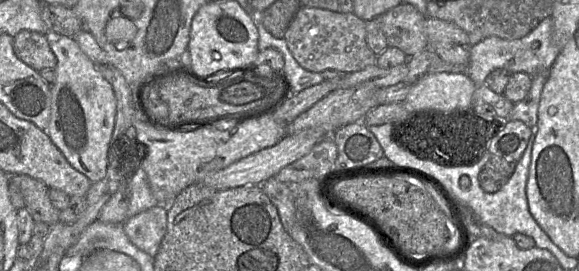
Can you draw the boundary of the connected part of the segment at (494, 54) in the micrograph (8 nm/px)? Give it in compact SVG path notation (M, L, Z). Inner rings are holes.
M551 18L544 19L527 36L515 40L504 40L499 37L488 37L475 46L469 47L470 60L466 66L467 76L477 85L485 82L486 77L496 69L505 69L510 73L524 72L531 77L551 68L556 60L560 46L555 40Z

